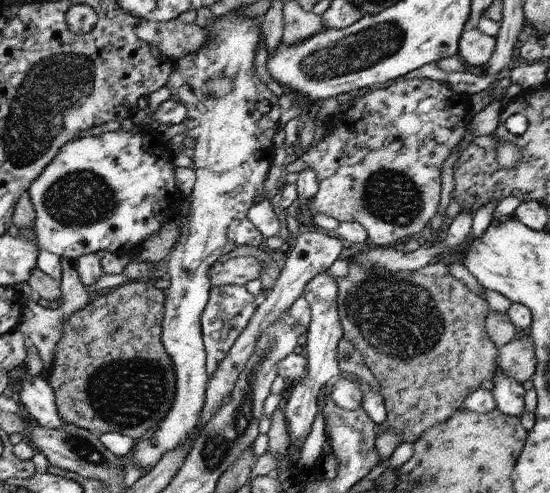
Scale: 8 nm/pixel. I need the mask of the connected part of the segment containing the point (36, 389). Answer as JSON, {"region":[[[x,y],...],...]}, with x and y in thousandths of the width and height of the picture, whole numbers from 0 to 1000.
{"region":[[[51,761],[36,773],[36,791],[29,797],[33,813],[42,822],[71,864],[82,870],[104,870],[116,854],[104,846],[98,801],[75,761]]]}

